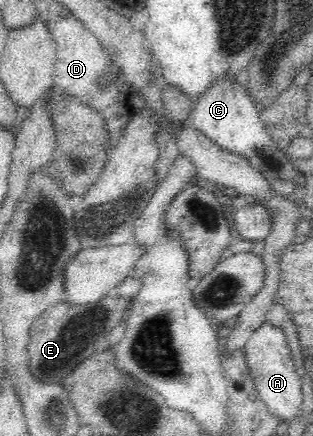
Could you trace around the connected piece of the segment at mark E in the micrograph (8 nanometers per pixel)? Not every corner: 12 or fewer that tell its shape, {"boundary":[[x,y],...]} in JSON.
{"boundary":[[110,294],[62,302],[33,322],[31,374],[62,384],[129,310]]}

